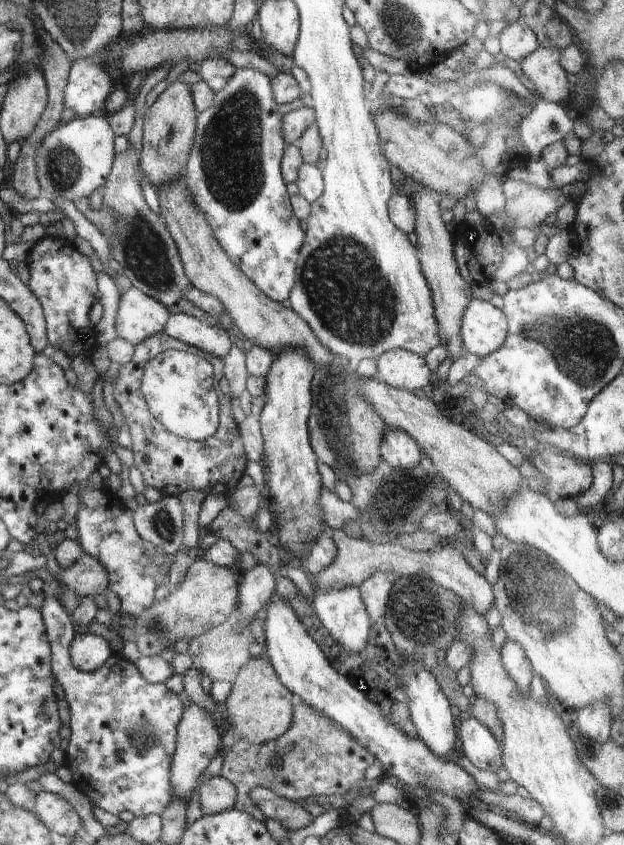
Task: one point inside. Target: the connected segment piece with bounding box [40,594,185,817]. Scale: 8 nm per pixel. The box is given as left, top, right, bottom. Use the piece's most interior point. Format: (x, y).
(123, 733)

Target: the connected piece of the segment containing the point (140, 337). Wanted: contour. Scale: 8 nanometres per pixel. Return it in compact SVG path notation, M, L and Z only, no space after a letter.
M134 286L126 292L122 292L116 312L116 336L122 338L136 346L145 341L147 337L161 333L165 329L166 322L169 321L169 310L164 307L157 299L151 298L137 290Z

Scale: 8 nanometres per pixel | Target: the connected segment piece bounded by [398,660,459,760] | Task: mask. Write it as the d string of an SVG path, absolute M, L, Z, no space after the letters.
M405 660L398 672L398 678L400 678L404 694L408 696L410 718L416 728L418 738L432 754L447 760L456 759L459 755L459 747L456 726L454 726L455 719L448 698L443 694L436 678L420 662L406 662Z

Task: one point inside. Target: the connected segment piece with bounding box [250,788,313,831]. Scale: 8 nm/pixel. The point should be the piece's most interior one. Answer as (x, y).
(294, 817)

